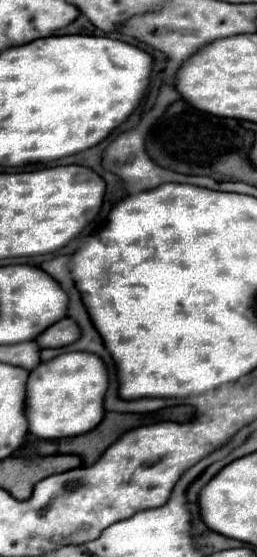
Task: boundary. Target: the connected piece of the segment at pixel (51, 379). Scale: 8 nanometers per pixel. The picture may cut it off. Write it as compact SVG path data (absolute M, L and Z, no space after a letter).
M62 353L30 371L26 383L26 417L30 433L40 439L76 437L92 431L104 417L104 397L110 385L108 367L94 353Z

